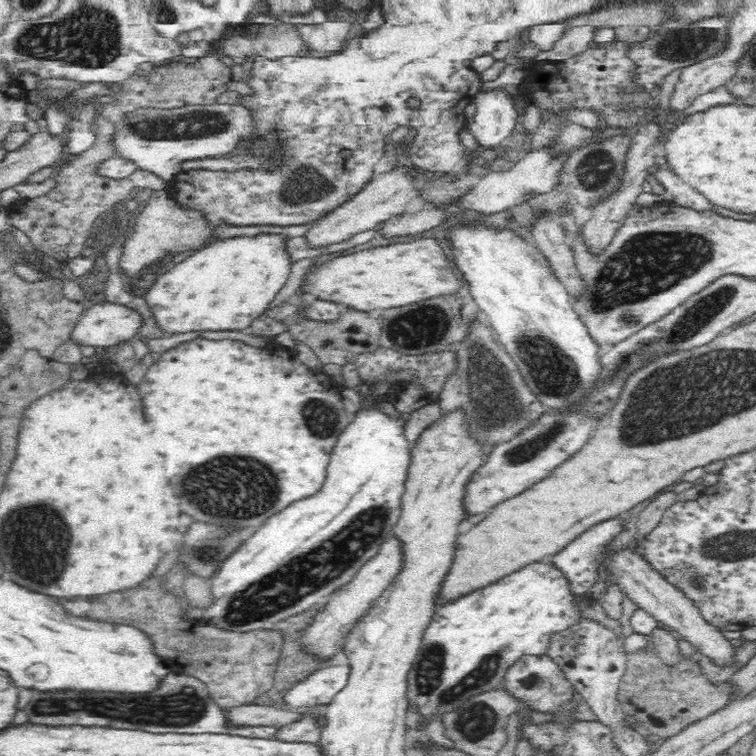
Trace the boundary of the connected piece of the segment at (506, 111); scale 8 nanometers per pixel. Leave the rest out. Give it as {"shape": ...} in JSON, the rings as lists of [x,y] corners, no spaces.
{"shape":[[[503,87],[480,90],[474,96],[476,113],[470,126],[472,136],[485,150],[492,150],[512,134],[517,123],[512,94]]]}

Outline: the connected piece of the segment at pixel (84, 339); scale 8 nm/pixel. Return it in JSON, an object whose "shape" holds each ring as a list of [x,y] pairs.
{"shape":[[[88,303],[68,338],[79,346],[104,348],[132,339],[142,325],[141,314],[126,305]]]}

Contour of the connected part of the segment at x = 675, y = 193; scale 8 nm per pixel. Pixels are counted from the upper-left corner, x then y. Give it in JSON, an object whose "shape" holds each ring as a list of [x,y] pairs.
{"shape":[[[658,167],[655,171],[655,177],[662,184],[665,191],[663,200],[665,203],[680,206],[682,208],[692,208],[698,212],[712,212],[714,206],[694,188],[690,188],[684,180],[681,180],[673,174],[668,167]]]}

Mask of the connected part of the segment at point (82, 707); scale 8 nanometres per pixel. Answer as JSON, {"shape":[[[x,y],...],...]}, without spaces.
{"shape":[[[170,673],[162,680],[160,690],[142,696],[122,696],[112,692],[34,692],[30,704],[24,708],[28,720],[34,724],[58,726],[58,724],[80,724],[80,726],[110,726],[130,728],[144,732],[174,732],[178,734],[218,733],[275,739],[280,728],[276,726],[227,726],[224,710],[214,702],[203,684],[190,676]]]}

